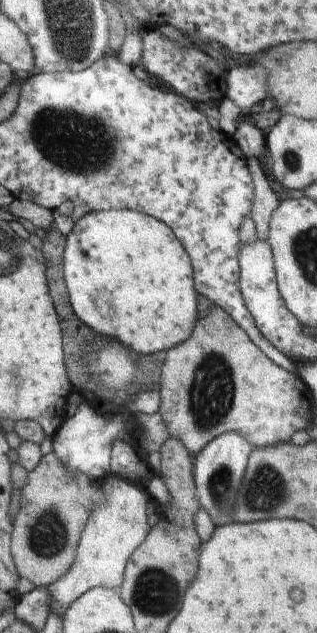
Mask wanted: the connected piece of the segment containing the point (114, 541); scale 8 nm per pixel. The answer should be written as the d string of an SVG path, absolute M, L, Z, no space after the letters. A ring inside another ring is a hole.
M114 473L108 474L102 483L107 497L100 507L93 509L84 528L75 562L65 576L47 587L52 596L51 611L62 617L72 603L91 589L110 588L118 591L132 554L151 533L148 502L154 501L147 489Z

